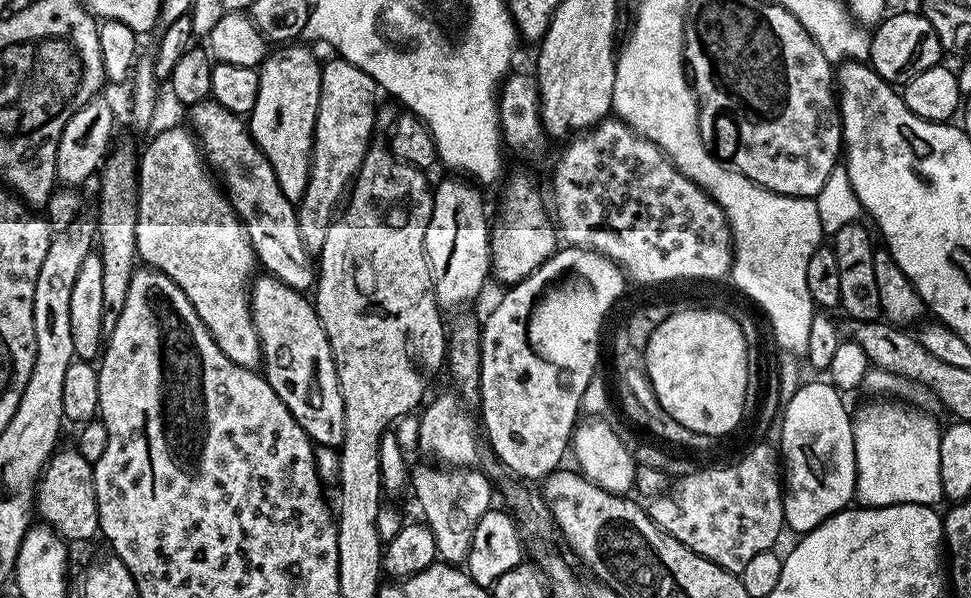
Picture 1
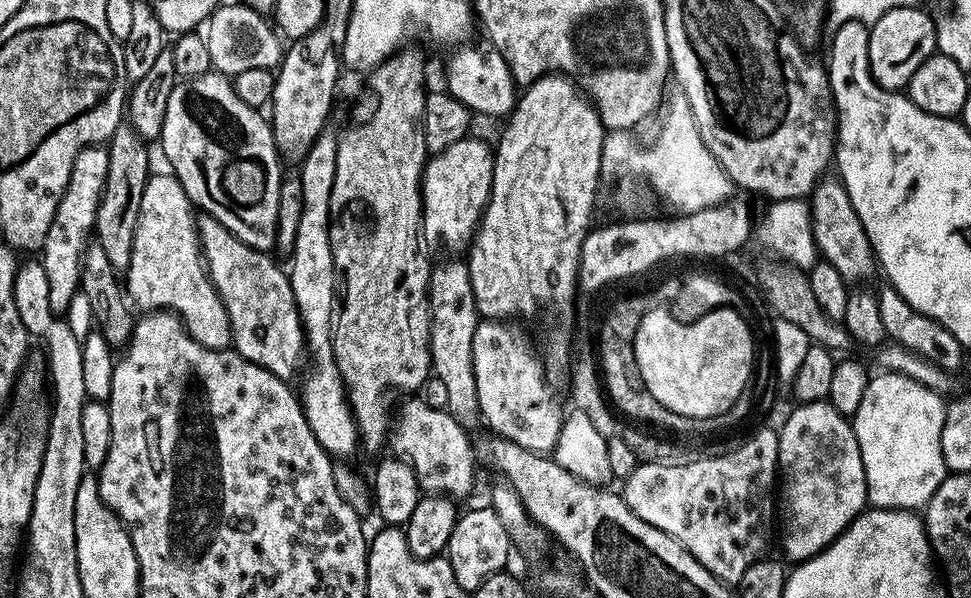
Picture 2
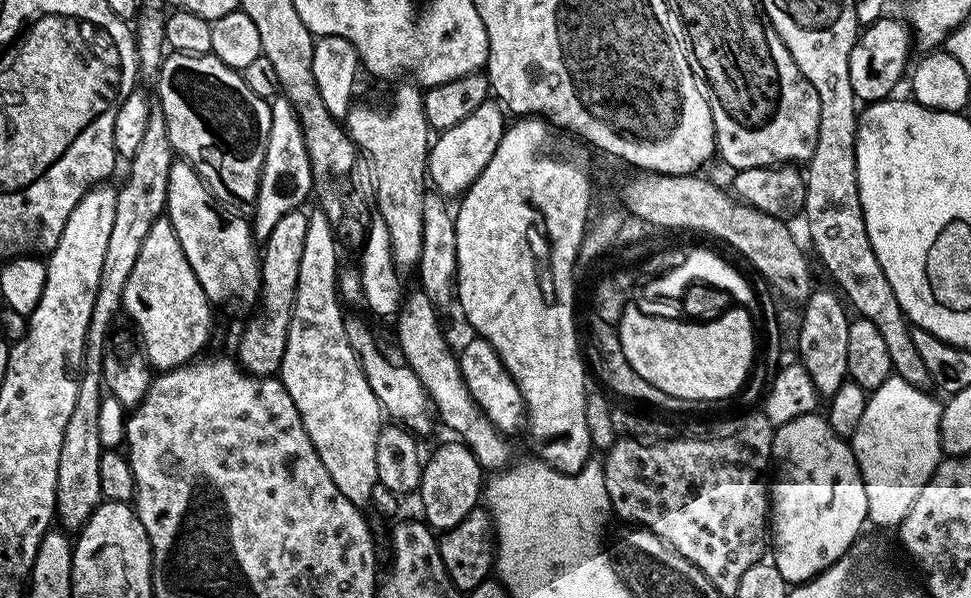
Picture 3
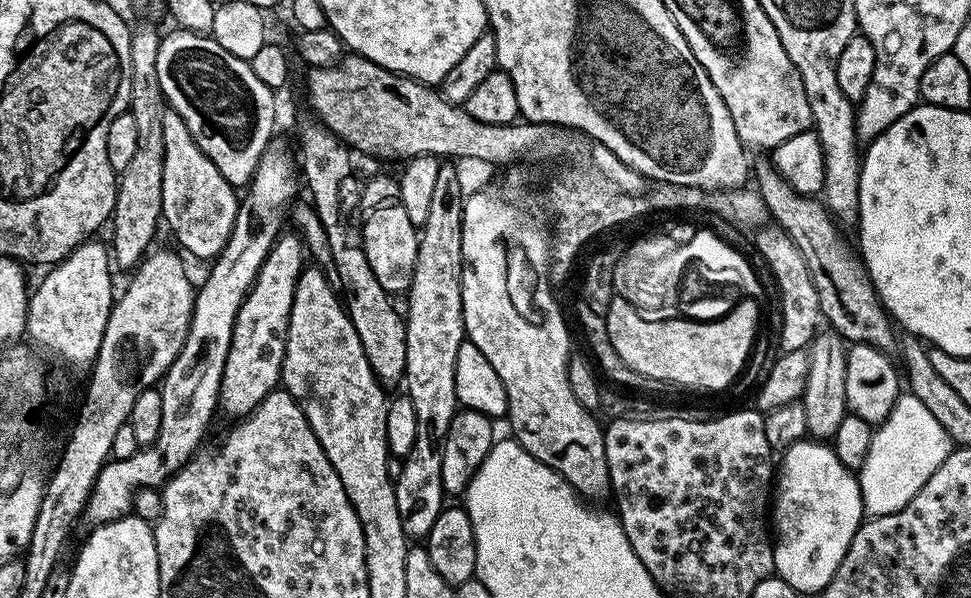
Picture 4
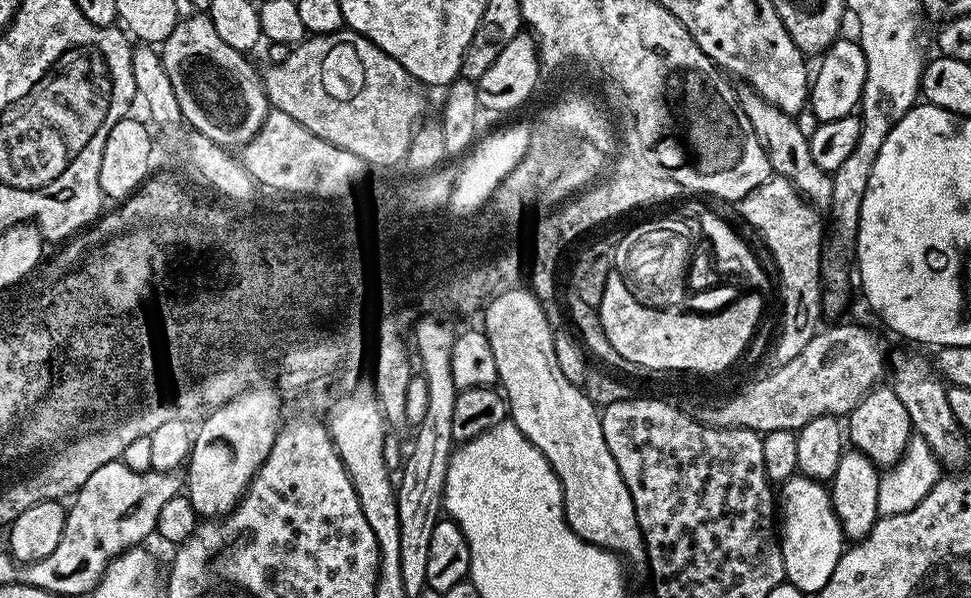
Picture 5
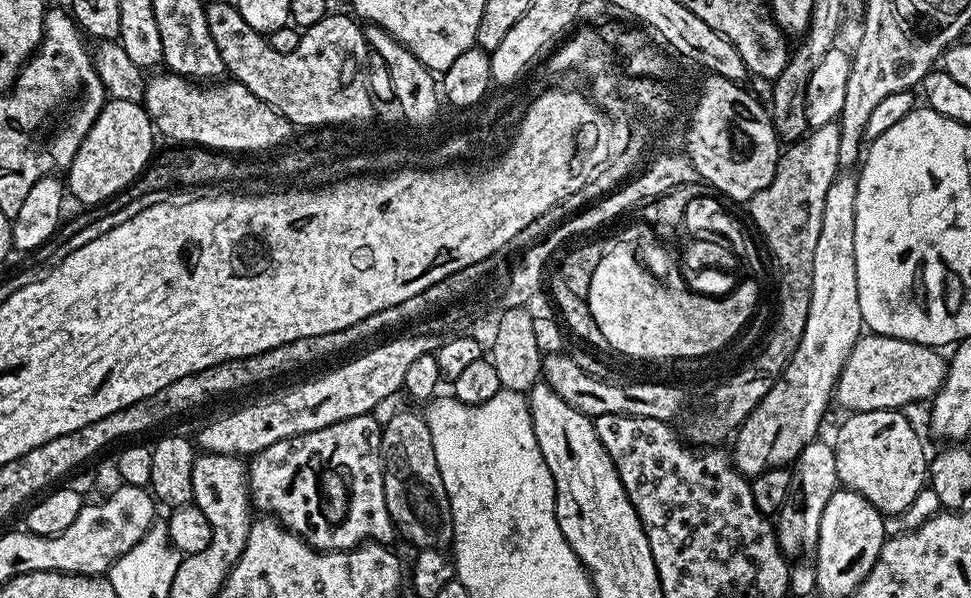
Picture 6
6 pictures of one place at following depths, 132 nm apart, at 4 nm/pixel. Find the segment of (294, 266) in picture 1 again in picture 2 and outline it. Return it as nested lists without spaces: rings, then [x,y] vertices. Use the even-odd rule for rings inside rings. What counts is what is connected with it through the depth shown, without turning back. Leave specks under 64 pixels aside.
[[[210,70],[193,80],[177,79],[174,90],[170,90],[170,102],[166,102],[166,122],[162,122],[158,147],[172,167],[169,168],[171,175],[203,215],[222,222],[226,230],[242,238],[242,242],[254,250],[271,253],[276,248],[282,157],[276,151],[269,117],[259,108],[246,106],[228,76]]]

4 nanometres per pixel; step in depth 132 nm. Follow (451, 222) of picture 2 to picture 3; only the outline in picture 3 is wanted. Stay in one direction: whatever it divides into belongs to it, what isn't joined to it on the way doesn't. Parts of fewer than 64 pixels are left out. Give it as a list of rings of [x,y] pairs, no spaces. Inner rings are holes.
[[[486,102],[470,114],[470,118],[464,118],[458,122],[458,126],[450,126],[450,130],[439,133],[431,141],[428,149],[428,175],[437,193],[445,198],[459,197],[467,192],[469,186],[486,170],[490,158],[498,150],[498,142],[502,142],[506,127],[506,112],[499,103]]]

